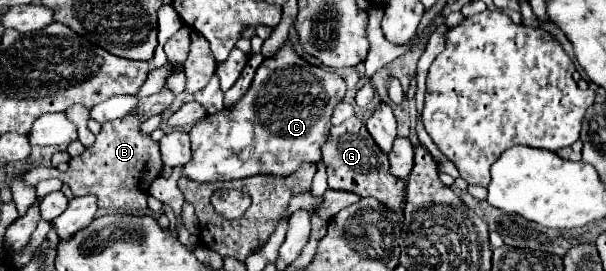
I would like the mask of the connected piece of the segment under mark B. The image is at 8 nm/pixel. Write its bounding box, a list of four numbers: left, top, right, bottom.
[58,92,174,212]

